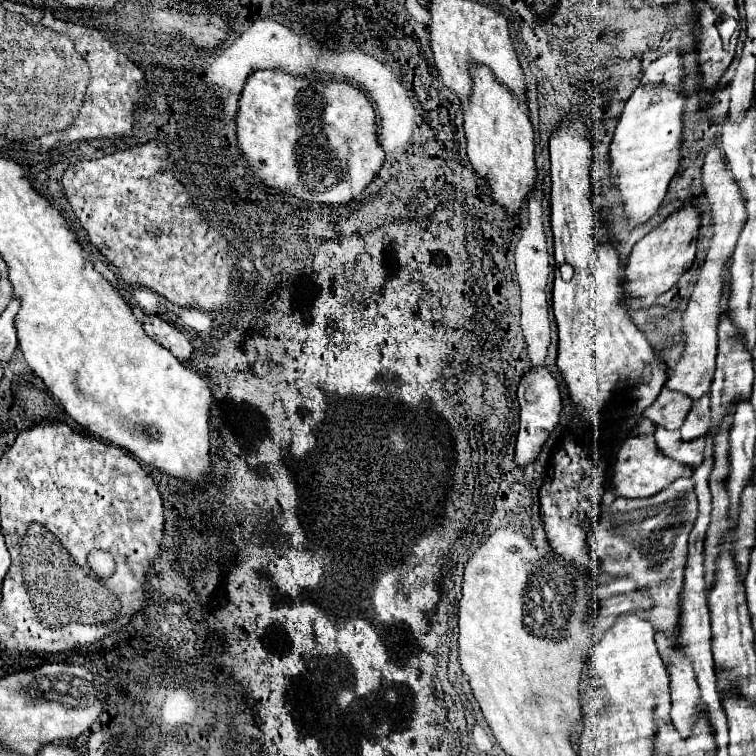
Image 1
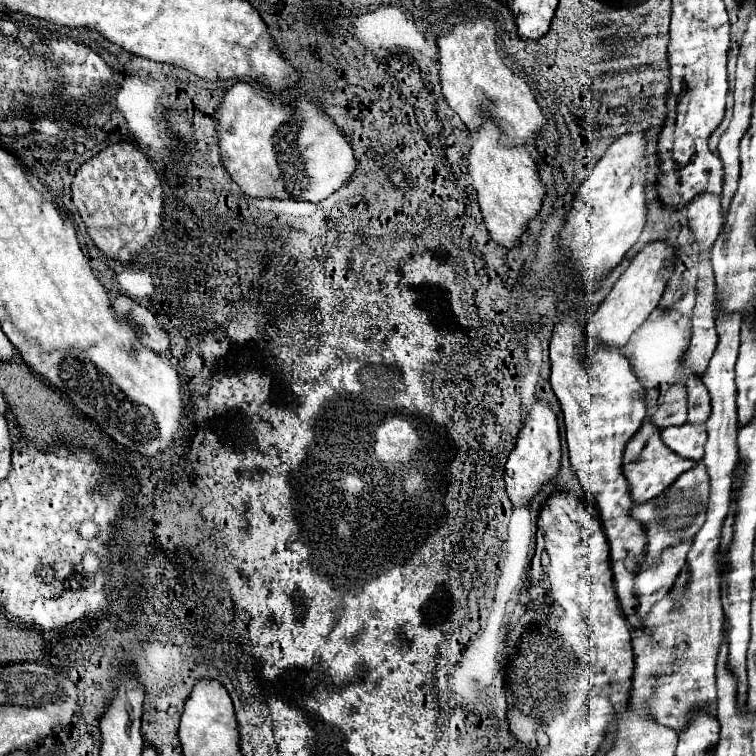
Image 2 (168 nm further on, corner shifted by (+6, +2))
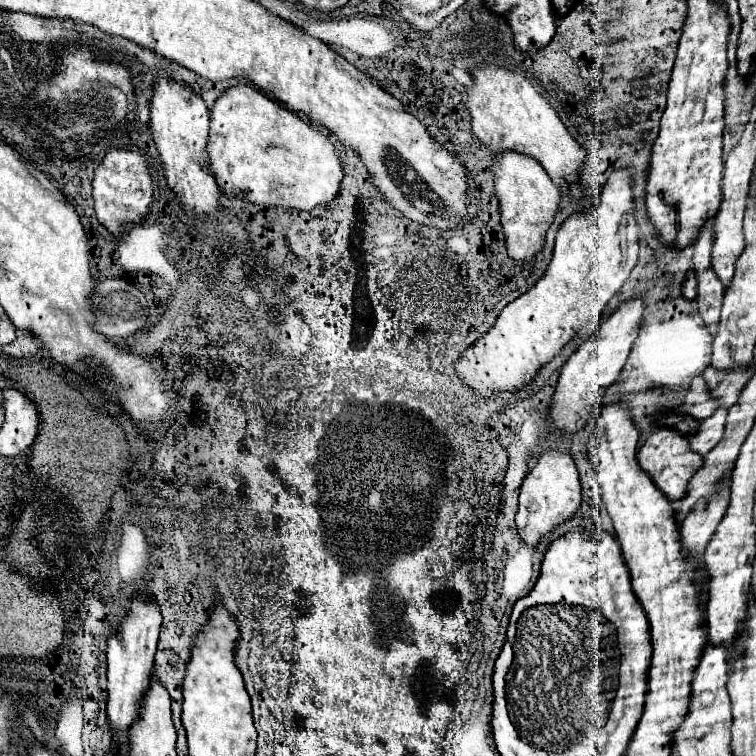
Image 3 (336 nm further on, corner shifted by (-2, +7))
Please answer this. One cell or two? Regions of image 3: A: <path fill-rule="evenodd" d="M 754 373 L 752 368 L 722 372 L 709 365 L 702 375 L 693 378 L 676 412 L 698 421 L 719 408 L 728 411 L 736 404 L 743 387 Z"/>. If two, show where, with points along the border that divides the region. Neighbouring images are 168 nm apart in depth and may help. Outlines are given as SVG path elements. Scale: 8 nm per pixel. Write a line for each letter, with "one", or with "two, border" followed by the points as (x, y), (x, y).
A: two, border (702, 375), (701, 377), (704, 380), (708, 394), (719, 407)

